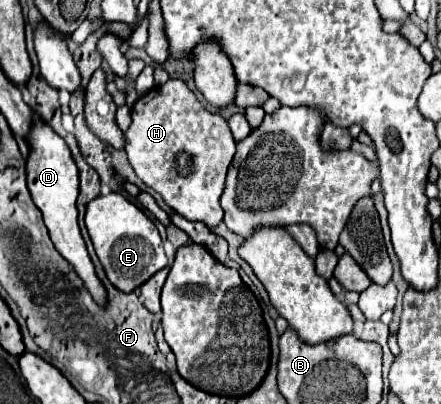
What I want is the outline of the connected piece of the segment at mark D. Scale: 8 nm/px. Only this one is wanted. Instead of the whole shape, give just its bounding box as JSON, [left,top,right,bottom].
[26,119,108,305]

